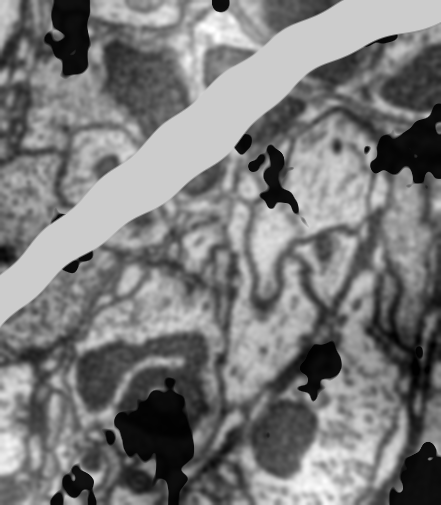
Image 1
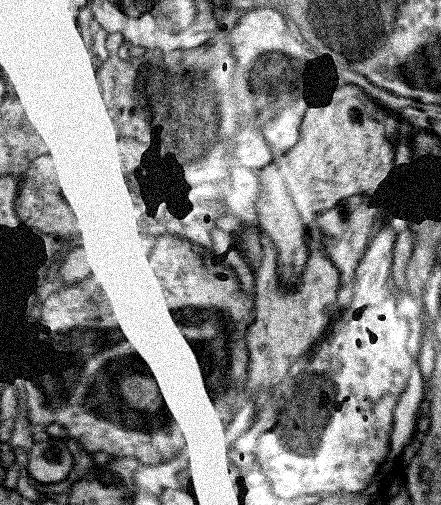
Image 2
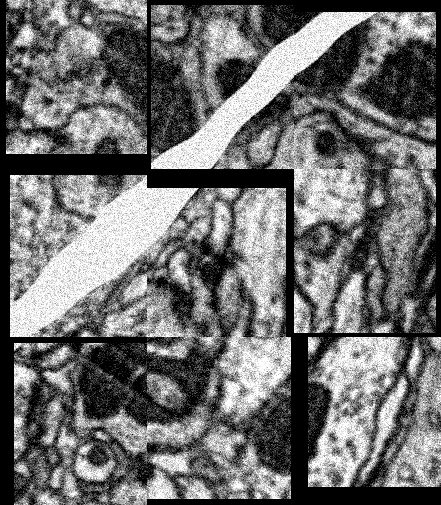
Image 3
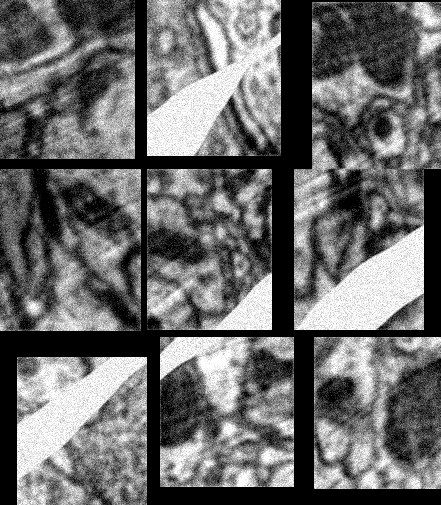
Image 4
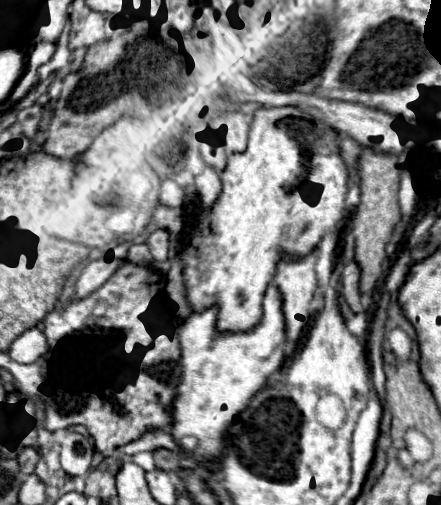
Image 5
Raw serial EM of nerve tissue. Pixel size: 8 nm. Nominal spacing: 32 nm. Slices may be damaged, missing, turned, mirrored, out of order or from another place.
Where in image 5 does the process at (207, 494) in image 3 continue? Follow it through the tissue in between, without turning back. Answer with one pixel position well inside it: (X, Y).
(161, 491)

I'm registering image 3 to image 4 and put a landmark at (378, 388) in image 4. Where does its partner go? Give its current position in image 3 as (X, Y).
(200, 77)

